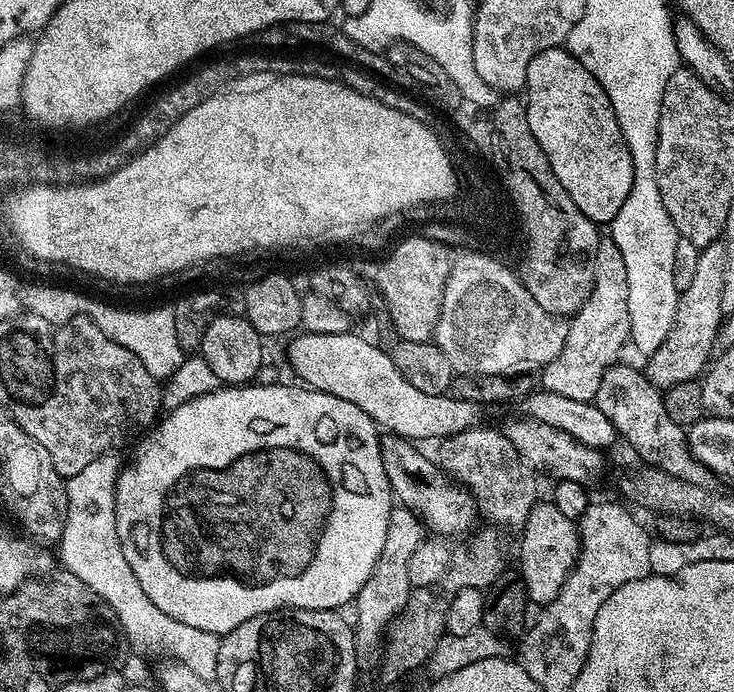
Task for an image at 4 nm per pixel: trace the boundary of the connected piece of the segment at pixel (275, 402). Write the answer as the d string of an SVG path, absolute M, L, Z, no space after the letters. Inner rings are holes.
M288 384L221 386L214 392L179 404L139 441L140 449L132 465L129 468L128 465L121 467L116 483L116 521L122 554L126 554L126 562L130 562L134 578L138 578L142 590L146 590L146 598L150 598L150 602L154 602L162 614L170 614L170 618L186 622L186 626L213 632L221 638L230 630L242 626L242 622L267 612L278 612L285 608L331 612L343 609L343 604L351 605L362 586L366 586L382 554L382 546L386 546L386 530L390 526L394 497L392 479L384 465L384 449L378 425L366 413L358 410L354 402L334 398L334 394L318 392L315 388L291 388Z

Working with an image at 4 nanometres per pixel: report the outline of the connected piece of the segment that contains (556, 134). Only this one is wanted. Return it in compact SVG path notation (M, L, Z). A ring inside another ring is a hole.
M567 47L551 48L542 50L530 62L526 70L526 82L523 91L528 92L526 103L528 106L528 117L530 118L530 130L534 138L538 138L538 146L546 154L558 182L570 194L574 206L586 214L593 224L597 226L611 225L612 220L622 210L622 204L630 194L630 188L634 186L634 162L630 158L630 150L622 138L622 130L618 126L618 118L614 114L614 106L610 106L610 98L606 90L574 58Z

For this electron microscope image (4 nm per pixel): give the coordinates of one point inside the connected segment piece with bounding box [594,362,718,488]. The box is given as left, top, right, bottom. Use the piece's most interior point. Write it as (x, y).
(636, 408)

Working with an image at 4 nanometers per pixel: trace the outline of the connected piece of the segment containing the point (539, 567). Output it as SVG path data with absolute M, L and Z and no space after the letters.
M538 502L530 510L520 540L519 579L524 581L528 599L533 605L543 606L554 602L580 557L580 533L577 521L566 518L562 510L551 502Z

